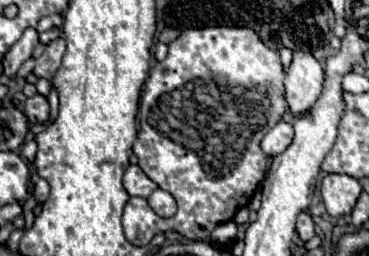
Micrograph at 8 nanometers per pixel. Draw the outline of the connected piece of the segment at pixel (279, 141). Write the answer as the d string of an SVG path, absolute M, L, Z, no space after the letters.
M278 122L262 138L262 144L260 146L262 146L264 154L270 156L270 158L274 158L276 154L282 154L290 146L290 142L292 142L292 134L294 134L294 130L292 130L292 126L288 122Z

